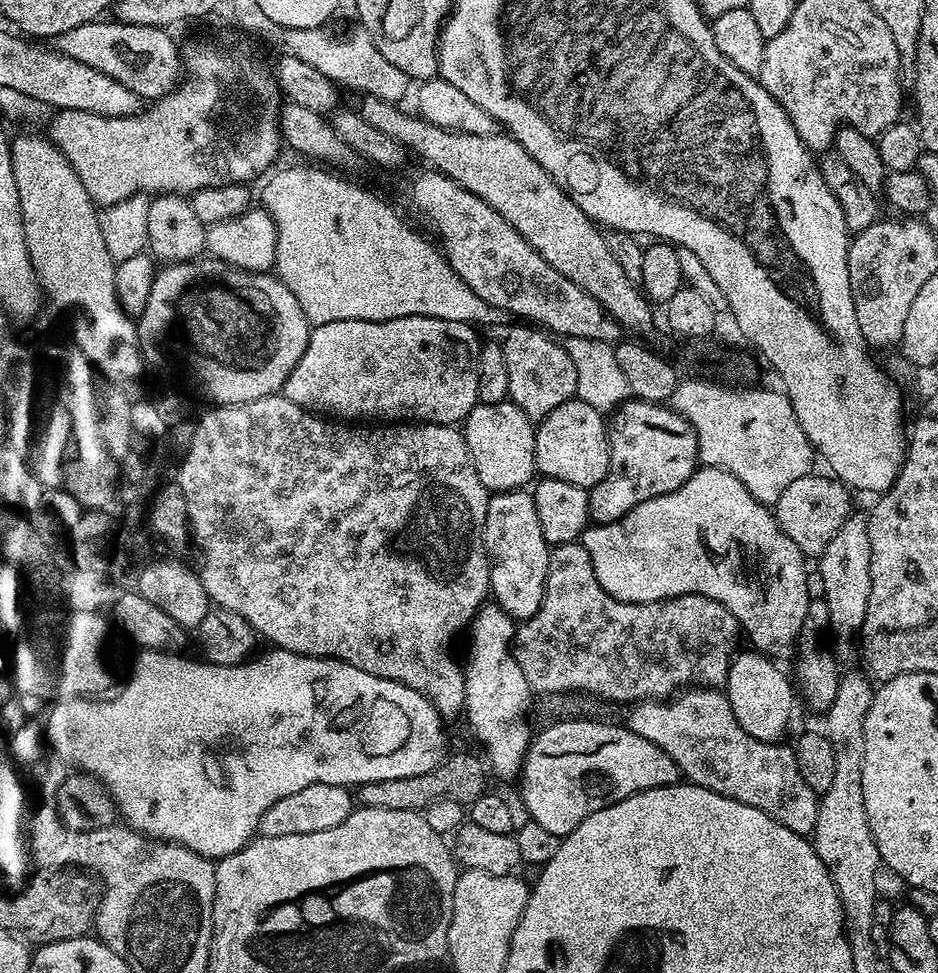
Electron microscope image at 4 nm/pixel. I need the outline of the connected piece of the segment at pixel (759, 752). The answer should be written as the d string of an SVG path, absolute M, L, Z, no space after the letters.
M693 686L666 700L643 701L629 712L629 730L666 750L687 783L754 806L754 810L762 810L762 814L786 826L786 830L811 837L818 822L820 801L817 792L806 786L802 770L798 770L795 747L750 738L738 726L738 718L734 718L734 710L723 691Z

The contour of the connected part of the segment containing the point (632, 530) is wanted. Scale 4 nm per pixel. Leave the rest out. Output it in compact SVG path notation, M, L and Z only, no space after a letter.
M697 467L696 473L686 482L682 482L682 486L678 486L678 490L670 490L670 494L650 498L646 502L634 506L634 510L630 510L614 522L589 527L582 537L582 543L590 554L594 574L598 578L602 590L606 590L606 594L627 604L649 604L659 600L669 600L675 596L689 596L689 594L714 598L714 602L722 602L722 606L726 606L726 610L730 610L730 614L734 614L734 618L740 623L741 633L752 639L751 647L755 651L763 652L769 658L791 657L793 655L794 645L800 639L802 622L806 618L806 606L809 602L806 590L808 572L806 567L804 568L806 557L798 550L798 546L794 546L794 542L790 542L790 538L786 538L786 534L780 528L780 523L776 520L773 509L752 497L746 486L734 474L728 473L726 469Z

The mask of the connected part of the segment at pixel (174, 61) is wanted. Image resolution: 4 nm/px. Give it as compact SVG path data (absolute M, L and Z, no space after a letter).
M108 19L74 26L74 30L55 37L55 51L66 54L66 58L74 58L74 62L86 62L86 66L102 70L102 74L122 82L122 86L134 90L146 102L157 100L177 87L182 76L182 52L178 44L176 48L168 28L138 26Z

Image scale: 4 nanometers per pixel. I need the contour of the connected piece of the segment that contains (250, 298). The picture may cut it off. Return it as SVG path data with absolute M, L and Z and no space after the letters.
M209 255L195 260L183 260L177 264L164 264L155 273L145 310L138 318L140 351L145 361L149 365L157 364L160 368L173 368L174 371L181 372L190 383L200 387L202 395L209 396L217 405L254 402L254 398L277 395L283 389L286 378L290 378L290 370L298 366L298 358L302 358L308 345L309 331L310 325L298 298L294 298L290 286L283 284L279 276L272 272L248 272L245 268L236 268L233 264L227 264L225 260L218 259L217 256Z

